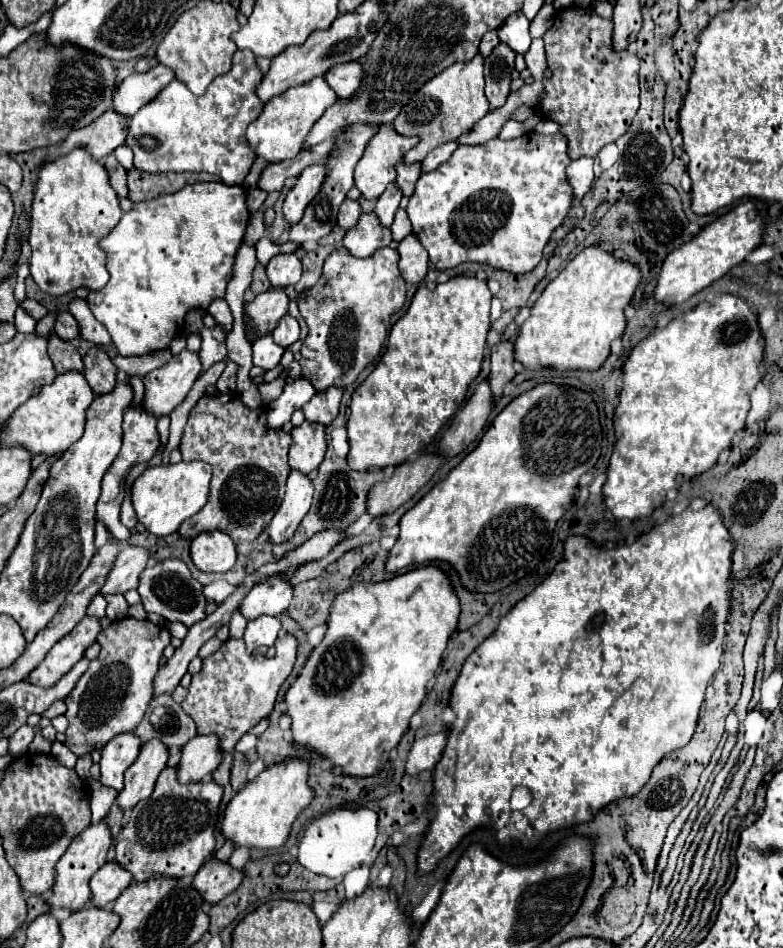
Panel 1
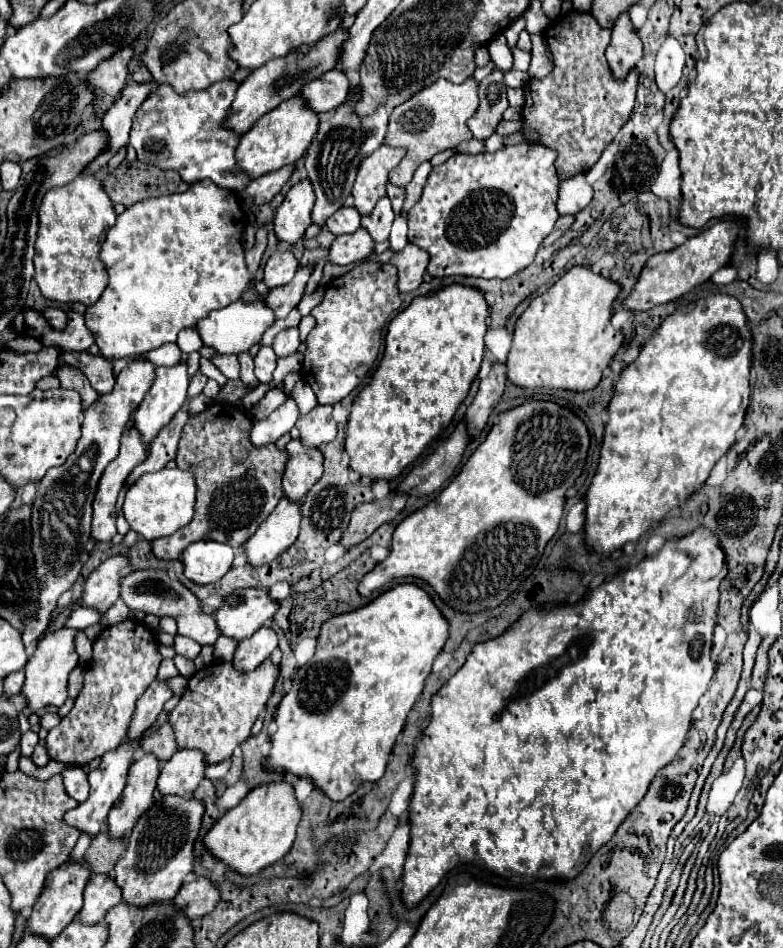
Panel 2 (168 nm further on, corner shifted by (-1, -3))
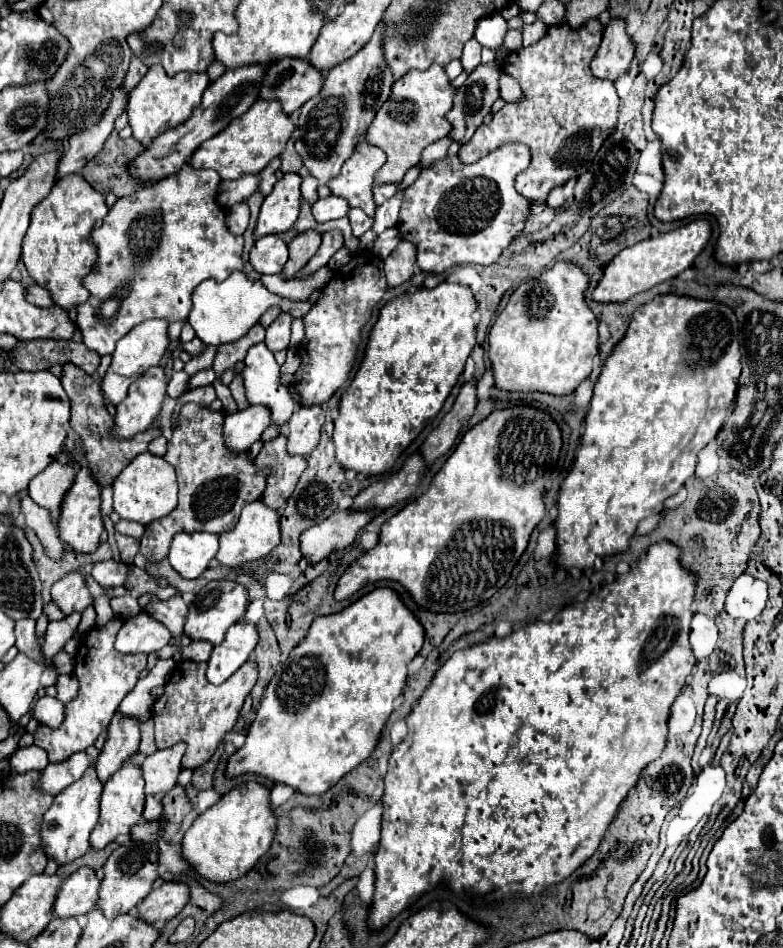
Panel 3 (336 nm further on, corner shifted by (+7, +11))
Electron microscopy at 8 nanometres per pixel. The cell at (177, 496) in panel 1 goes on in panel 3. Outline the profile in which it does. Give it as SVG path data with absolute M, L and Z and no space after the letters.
M149 451L137 455L113 481L113 509L121 519L149 525L155 519L169 515L177 507L177 477L173 465L163 457L151 455Z

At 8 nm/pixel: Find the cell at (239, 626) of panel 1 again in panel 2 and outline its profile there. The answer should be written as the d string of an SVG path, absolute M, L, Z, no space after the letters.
M221 635L215 641L215 645L213 645L213 657L215 657L215 661L231 661L233 653L235 653L235 647L237 647L237 643L233 639Z

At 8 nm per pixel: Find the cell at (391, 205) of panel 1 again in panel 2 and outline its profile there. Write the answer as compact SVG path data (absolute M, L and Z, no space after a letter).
M383 197L375 211L371 215L365 215L361 217L361 227L369 231L369 235L373 237L375 243L381 243L381 241L387 241L389 239L389 231L391 231L391 225L393 225L393 209L391 209L391 203L389 203L389 197Z

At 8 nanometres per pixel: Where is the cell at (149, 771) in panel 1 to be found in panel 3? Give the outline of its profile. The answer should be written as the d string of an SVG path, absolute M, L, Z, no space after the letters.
M129 759L103 787L101 813L99 813L99 823L95 825L95 829L91 833L91 847L103 849L117 835L129 833L129 829L141 819L143 807L145 807L145 793L143 793L143 781L141 781L141 765L137 765L133 759Z

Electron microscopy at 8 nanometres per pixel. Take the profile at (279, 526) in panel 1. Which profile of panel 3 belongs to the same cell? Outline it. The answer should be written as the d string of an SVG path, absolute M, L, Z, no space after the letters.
M257 499L249 505L245 505L235 529L219 535L221 547L219 547L217 559L219 559L221 565L241 567L247 561L255 561L255 559L265 557L273 547L277 547L279 545L279 535L281 535L281 517L279 517L279 513L275 509L269 509L261 499Z

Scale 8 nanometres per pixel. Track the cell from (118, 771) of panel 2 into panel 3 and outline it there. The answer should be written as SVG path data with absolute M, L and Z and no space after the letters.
M91 763L85 775L55 795L53 805L43 817L41 825L41 837L43 837L43 849L47 857L53 857L59 865L69 863L89 851L89 833L99 821L99 799L103 793L103 783L97 777L95 765Z

